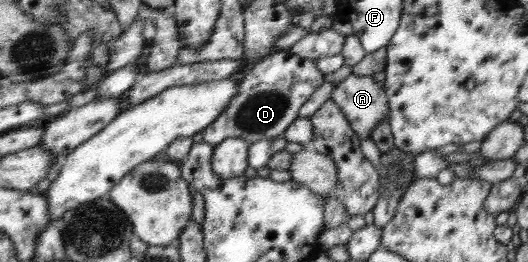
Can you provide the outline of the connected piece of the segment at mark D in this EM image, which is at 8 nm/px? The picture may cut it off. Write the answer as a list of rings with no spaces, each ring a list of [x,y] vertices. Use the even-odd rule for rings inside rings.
[[[290,49],[274,51],[270,56],[264,56],[258,61],[251,62],[242,71],[242,80],[240,81],[242,91],[238,96],[232,97],[226,111],[214,123],[208,125],[207,129],[203,130],[203,141],[215,146],[222,144],[229,137],[242,137],[250,143],[256,143],[263,139],[272,139],[282,135],[296,119],[299,119],[300,105],[307,103],[308,99],[322,87],[324,83],[322,72],[323,70],[318,71],[314,67],[314,60],[293,54]]]

